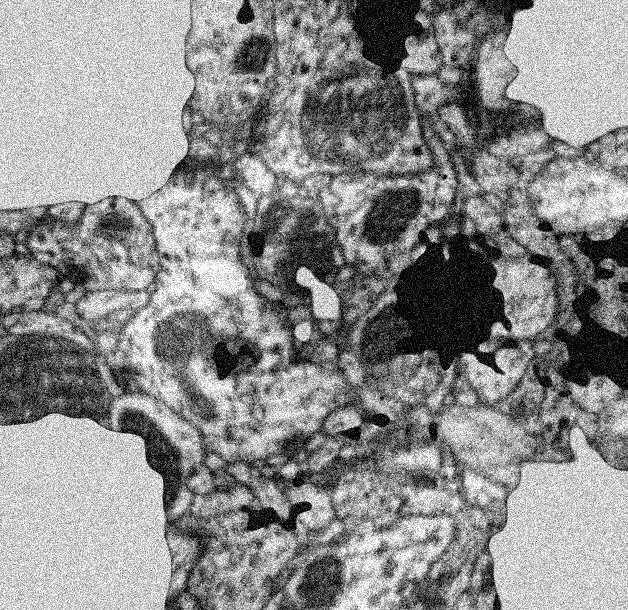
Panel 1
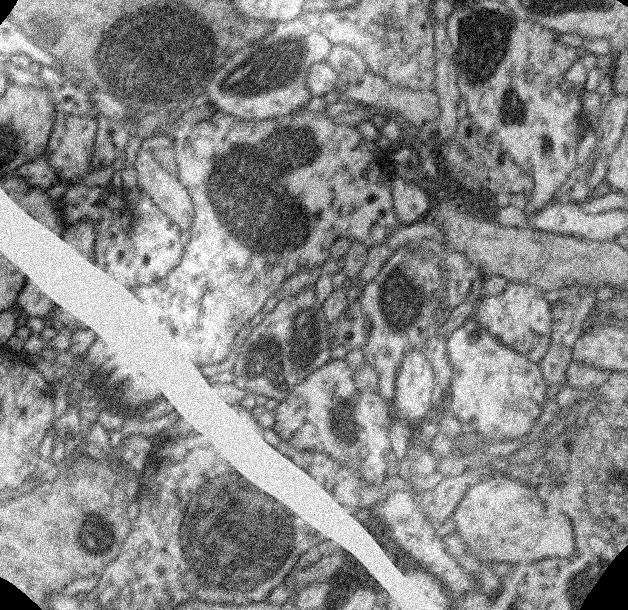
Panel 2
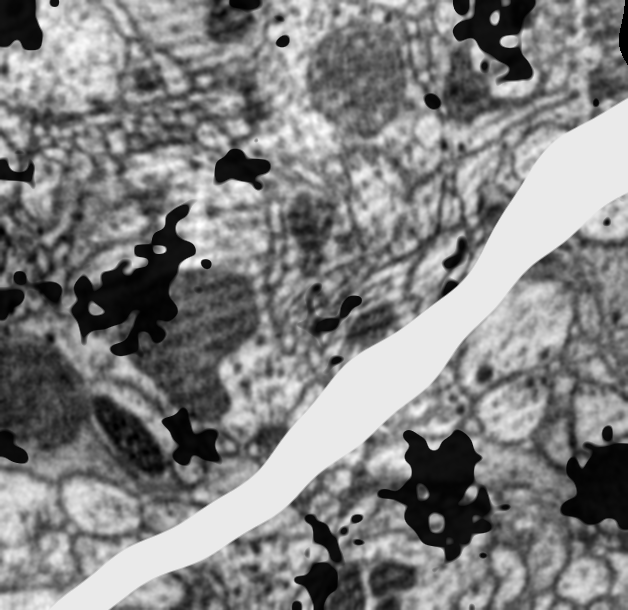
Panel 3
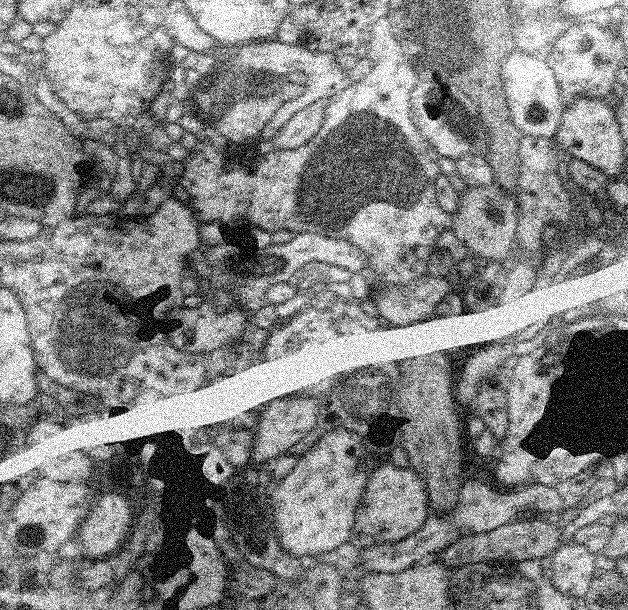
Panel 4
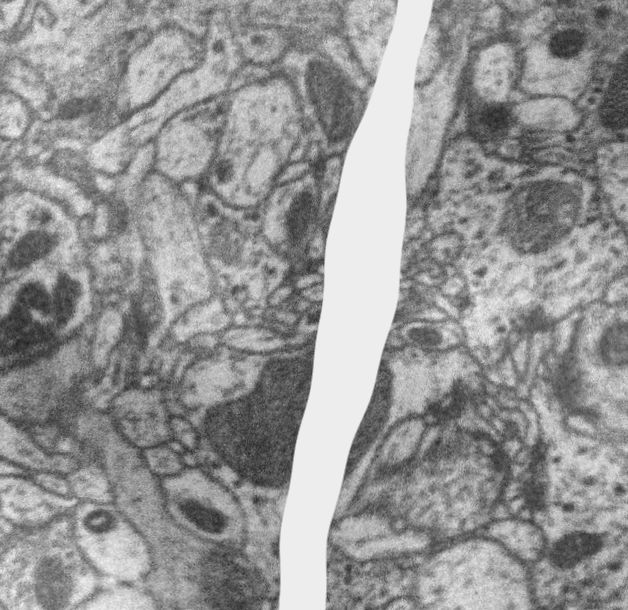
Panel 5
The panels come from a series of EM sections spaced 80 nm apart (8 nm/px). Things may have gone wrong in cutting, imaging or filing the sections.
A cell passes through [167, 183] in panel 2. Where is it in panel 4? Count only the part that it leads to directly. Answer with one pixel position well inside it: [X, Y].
[300, 127]

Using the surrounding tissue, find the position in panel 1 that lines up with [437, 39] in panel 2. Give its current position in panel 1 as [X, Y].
[282, 564]

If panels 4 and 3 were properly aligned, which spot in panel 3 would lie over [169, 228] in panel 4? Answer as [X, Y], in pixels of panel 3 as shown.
[265, 148]

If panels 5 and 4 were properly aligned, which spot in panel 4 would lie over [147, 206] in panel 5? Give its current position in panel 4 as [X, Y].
[441, 440]

